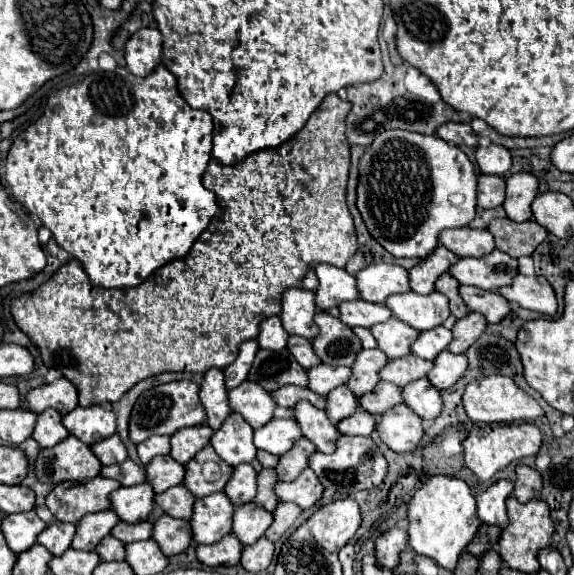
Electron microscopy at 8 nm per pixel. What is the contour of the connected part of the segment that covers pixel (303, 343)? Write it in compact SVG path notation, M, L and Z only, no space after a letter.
M289 336L287 340L287 350L293 354L293 358L307 370L311 366L321 364L321 360L317 358L317 354L311 348L311 342L307 338L301 336Z

